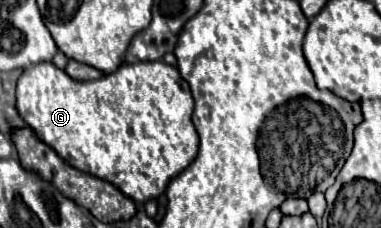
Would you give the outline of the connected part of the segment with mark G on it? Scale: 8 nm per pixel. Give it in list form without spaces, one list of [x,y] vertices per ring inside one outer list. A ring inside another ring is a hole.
[[[40,62],[22,72],[16,88],[16,106],[24,122],[42,142],[56,150],[70,166],[114,184],[134,202],[148,202],[164,194],[168,182],[192,164],[198,154],[198,134],[192,124],[194,100],[188,82],[176,66],[166,62],[122,64],[114,74],[90,82],[74,82],[52,62]]]

